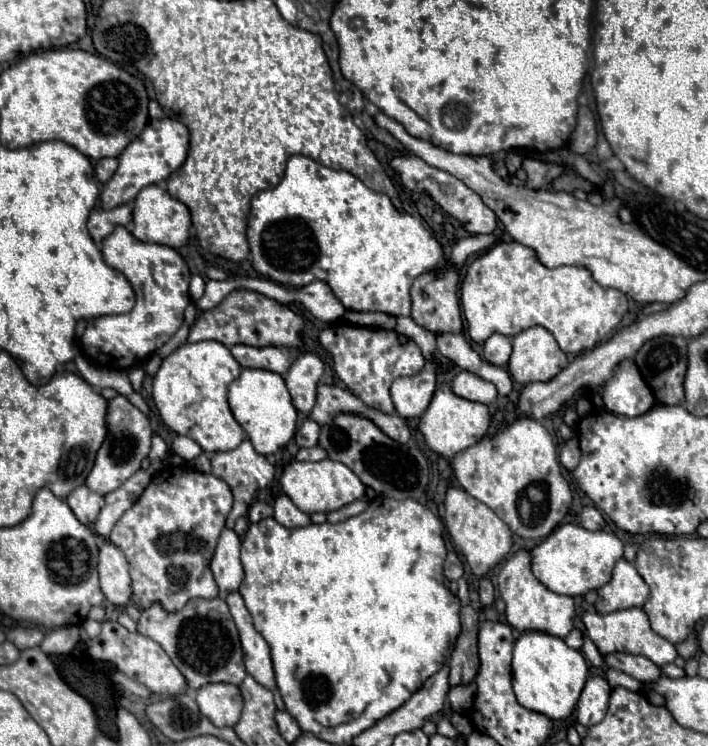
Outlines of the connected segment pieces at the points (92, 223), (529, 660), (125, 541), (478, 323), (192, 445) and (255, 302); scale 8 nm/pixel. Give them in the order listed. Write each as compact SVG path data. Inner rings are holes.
M123 204L117 206L113 210L93 210L89 216L89 234L95 242L101 242L105 236L109 236L113 232L115 226L127 226L131 222L131 206Z
M537 630L523 632L517 638L513 648L511 669L512 686L517 702L529 710L549 716L551 720L565 720L573 714L589 674L585 656L579 650L569 648L563 638Z
M167 466L153 476L141 498L117 520L109 536L109 542L121 548L131 564L133 602L139 610L161 604L167 612L179 612L191 598L217 598L219 588L209 564L231 506L233 494L229 486L213 474L193 472L187 466Z
M499 242L491 246L491 250L487 250L483 256L475 258L473 264L467 268L461 286L461 306L467 320L467 334L477 344L485 342L485 338L489 338L495 332L515 336L521 330L539 324L555 336L563 352L579 354L593 348L597 342L605 340L617 328L617 324L627 312L629 302L623 292L599 286L593 280L591 272L583 266L559 266L551 270L541 266L533 250L529 250L527 246L521 246L519 242Z
M175 436L173 438L173 444L171 444L171 450L173 450L173 454L181 456L185 462L195 460L203 452L201 446L195 440L187 438L187 436Z
M233 290L217 308L201 312L189 330L189 342L217 340L225 346L249 344L249 346L287 346L299 348L299 332L303 328L303 318L291 312L287 306L259 294L253 290Z

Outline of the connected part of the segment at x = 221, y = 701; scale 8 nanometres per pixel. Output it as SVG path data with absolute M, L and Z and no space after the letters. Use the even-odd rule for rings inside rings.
M205 684L195 692L195 700L201 714L217 728L233 728L243 710L243 696L233 684Z

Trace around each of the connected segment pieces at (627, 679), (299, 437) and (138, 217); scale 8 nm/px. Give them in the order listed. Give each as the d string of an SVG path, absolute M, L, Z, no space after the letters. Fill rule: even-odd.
M607 670L607 674L605 674L605 680L609 682L609 686L611 688L617 688L617 686L621 686L621 688L627 688L627 690L633 690L633 692L639 692L641 688L643 688L643 684L639 682L639 680L635 680L635 678L631 678L629 674L625 674L625 672L619 672L619 670Z
M305 420L301 424L301 428L297 430L295 434L295 442L301 446L301 448L313 448L317 446L317 440L319 440L319 424L315 420Z
M147 186L133 202L133 236L143 242L157 242L171 248L181 248L189 240L191 214L185 204L171 198L167 190L159 186Z

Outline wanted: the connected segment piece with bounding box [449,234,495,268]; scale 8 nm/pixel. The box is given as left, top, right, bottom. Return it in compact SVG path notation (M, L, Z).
M477 234L477 236L461 238L461 240L455 244L449 262L455 264L457 268L461 268L461 266L465 264L465 260L467 260L471 254L489 248L493 242L495 242L495 236L493 236L493 234Z

